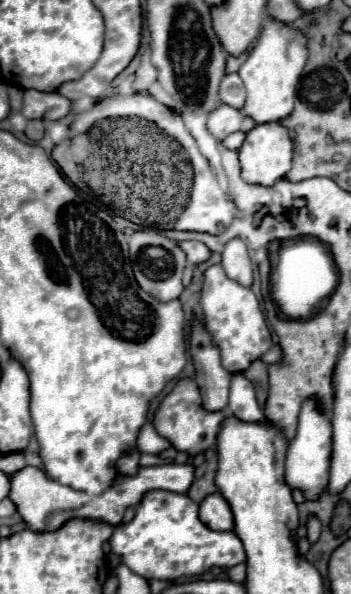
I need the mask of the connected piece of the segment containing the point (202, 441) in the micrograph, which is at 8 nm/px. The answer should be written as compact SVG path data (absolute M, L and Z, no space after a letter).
M192 377L180 379L174 389L160 401L152 425L156 429L156 433L164 439L170 441L170 445L176 451L188 453L190 457L196 457L198 453L208 451L208 443L216 441L216 433L218 433L218 425L224 419L222 411L204 411L202 399L200 399L200 391L198 385Z

